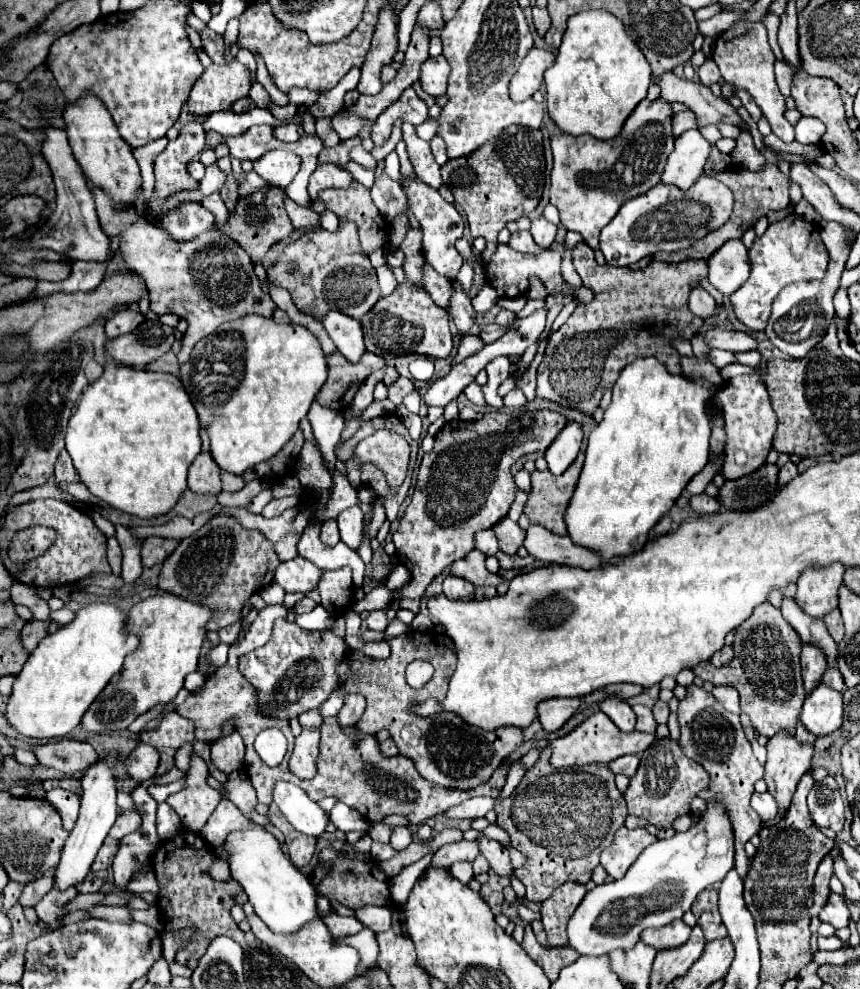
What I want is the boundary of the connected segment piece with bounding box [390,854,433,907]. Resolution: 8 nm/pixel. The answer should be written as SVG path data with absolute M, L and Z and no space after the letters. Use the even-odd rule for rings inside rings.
M428 854L421 860L402 869L397 876L392 878L390 893L397 905L403 907L406 904L414 884L430 864L432 856L432 854Z

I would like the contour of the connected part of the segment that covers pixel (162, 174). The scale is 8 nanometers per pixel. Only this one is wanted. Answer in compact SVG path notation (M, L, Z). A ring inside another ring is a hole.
M199 120L183 124L179 136L155 160L155 189L159 196L169 196L183 188L197 188L197 182L187 174L187 164L203 150L205 130Z

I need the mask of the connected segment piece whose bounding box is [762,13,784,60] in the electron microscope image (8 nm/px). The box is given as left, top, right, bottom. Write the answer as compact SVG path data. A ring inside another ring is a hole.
M769 13L763 18L762 22L765 24L769 44L775 55L775 58L777 60L783 60L784 56L777 42L777 33L780 25L780 18L775 14Z

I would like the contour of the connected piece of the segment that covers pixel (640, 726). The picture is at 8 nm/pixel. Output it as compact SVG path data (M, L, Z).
M633 706L635 714L637 714L637 730L639 732L649 732L649 734L655 734L655 728L657 728L657 722L653 718L653 712L651 708L647 706Z

